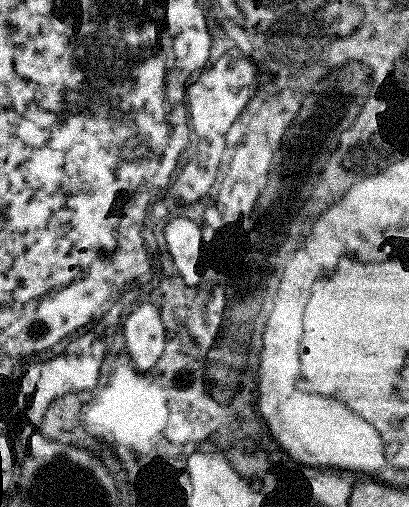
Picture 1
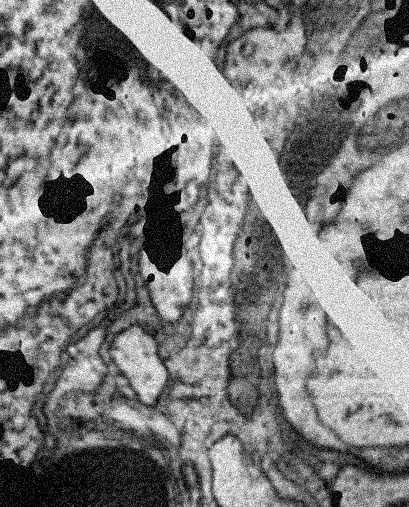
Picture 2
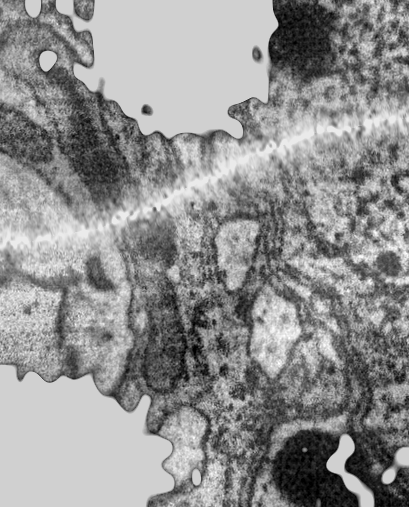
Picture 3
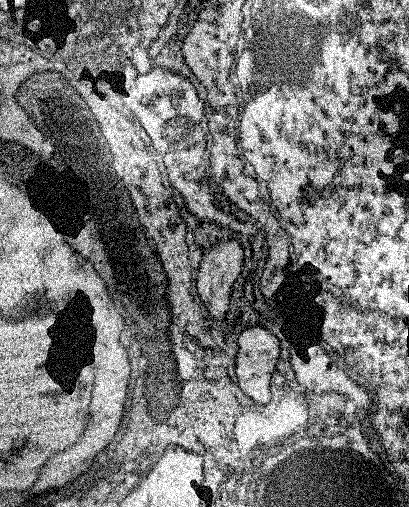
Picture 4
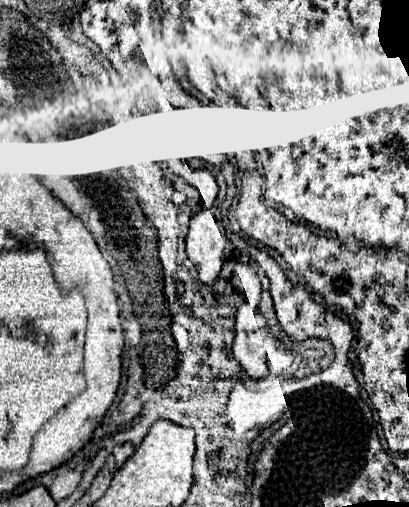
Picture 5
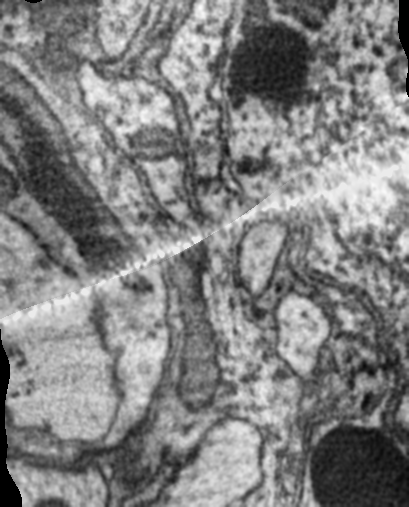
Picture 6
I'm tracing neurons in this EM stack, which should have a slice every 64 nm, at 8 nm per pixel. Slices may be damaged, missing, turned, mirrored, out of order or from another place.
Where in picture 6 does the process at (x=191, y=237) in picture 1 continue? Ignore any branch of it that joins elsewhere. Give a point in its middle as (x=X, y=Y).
(x=261, y=247)

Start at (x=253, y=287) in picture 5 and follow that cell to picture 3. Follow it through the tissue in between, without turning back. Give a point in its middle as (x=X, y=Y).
(x=275, y=324)

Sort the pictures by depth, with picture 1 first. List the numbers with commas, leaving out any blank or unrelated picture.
1, 5, 4, 2, 6, 3

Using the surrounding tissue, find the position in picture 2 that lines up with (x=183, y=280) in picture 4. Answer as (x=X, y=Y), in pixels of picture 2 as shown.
(x=209, y=277)

